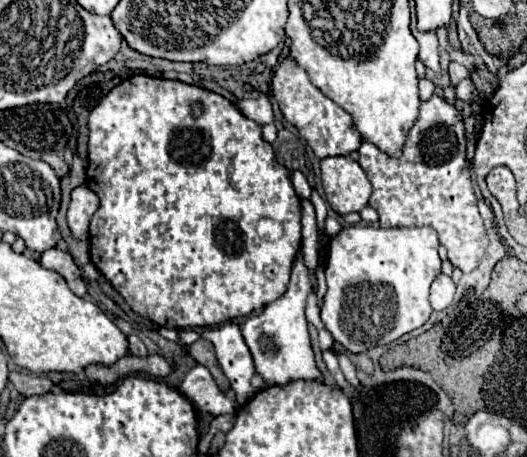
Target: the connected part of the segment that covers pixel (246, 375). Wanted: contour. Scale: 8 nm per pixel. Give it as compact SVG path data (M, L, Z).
M222 324L216 328L204 330L204 332L180 330L180 344L190 346L198 338L204 338L214 344L216 358L220 362L222 372L228 376L228 380L236 392L236 400L240 404L246 404L254 396L250 378L254 376L256 370L254 370L250 350L240 334L240 326L238 324Z

